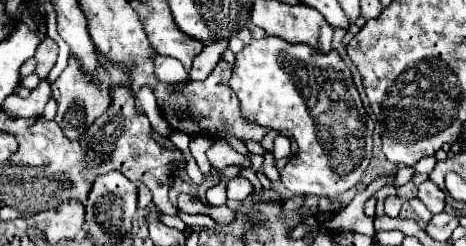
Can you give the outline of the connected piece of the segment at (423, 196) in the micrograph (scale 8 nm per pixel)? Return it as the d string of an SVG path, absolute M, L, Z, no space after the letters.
M430 179L420 183L420 187L418 187L418 199L426 205L426 209L430 213L444 211L444 193Z

